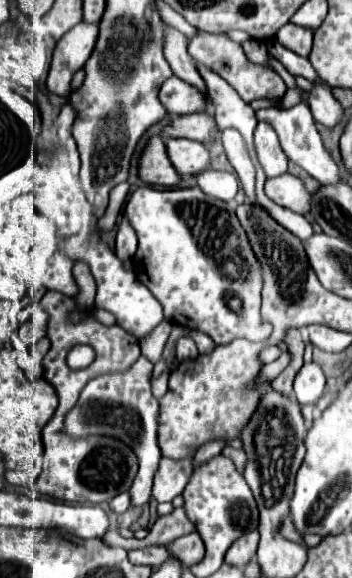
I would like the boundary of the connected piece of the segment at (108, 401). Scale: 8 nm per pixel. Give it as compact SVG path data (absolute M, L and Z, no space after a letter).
M140 356L128 370L112 372L92 378L84 390L76 406L64 418L64 430L70 438L86 438L86 436L110 436L124 444L128 444L138 456L140 470L130 488L132 506L142 506L152 496L152 478L160 464L160 446L158 446L158 414L160 404L152 396L152 370L154 364Z

